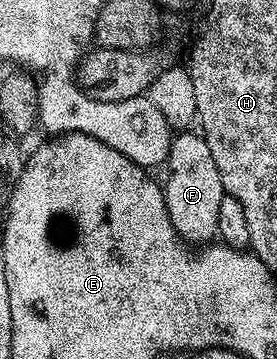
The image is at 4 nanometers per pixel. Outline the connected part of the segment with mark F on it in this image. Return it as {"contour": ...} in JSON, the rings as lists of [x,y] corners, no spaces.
{"contour":[[[181,132],[170,141],[167,167],[169,175],[163,178],[167,216],[182,240],[190,244],[209,244],[217,238],[219,204],[227,197],[219,168],[211,157],[204,137],[197,132]]]}

